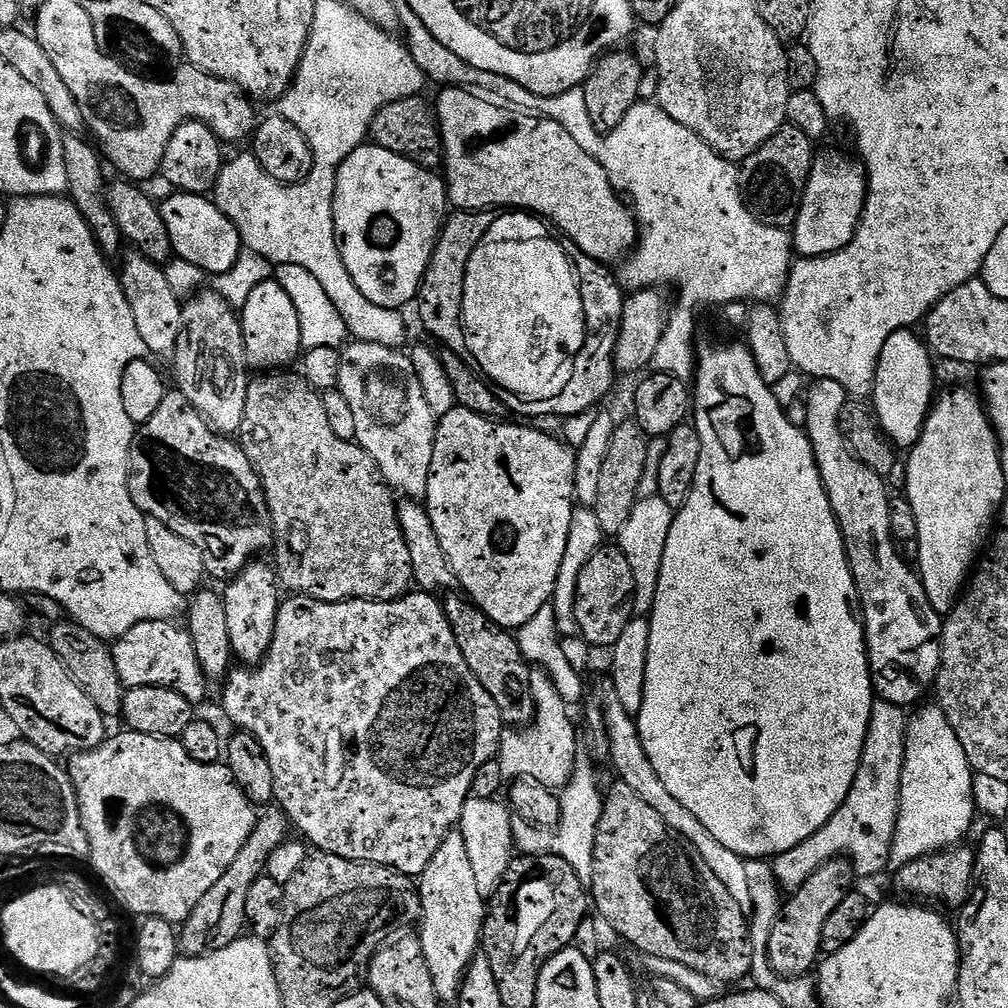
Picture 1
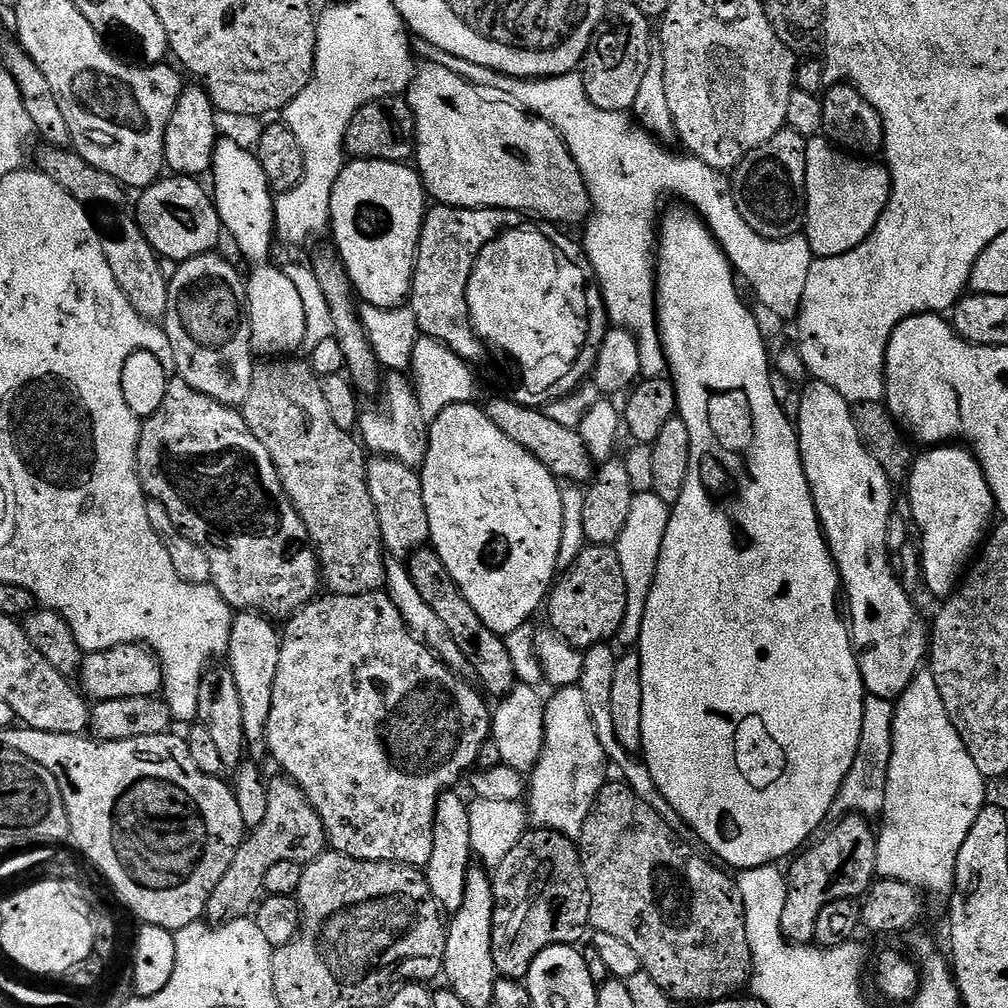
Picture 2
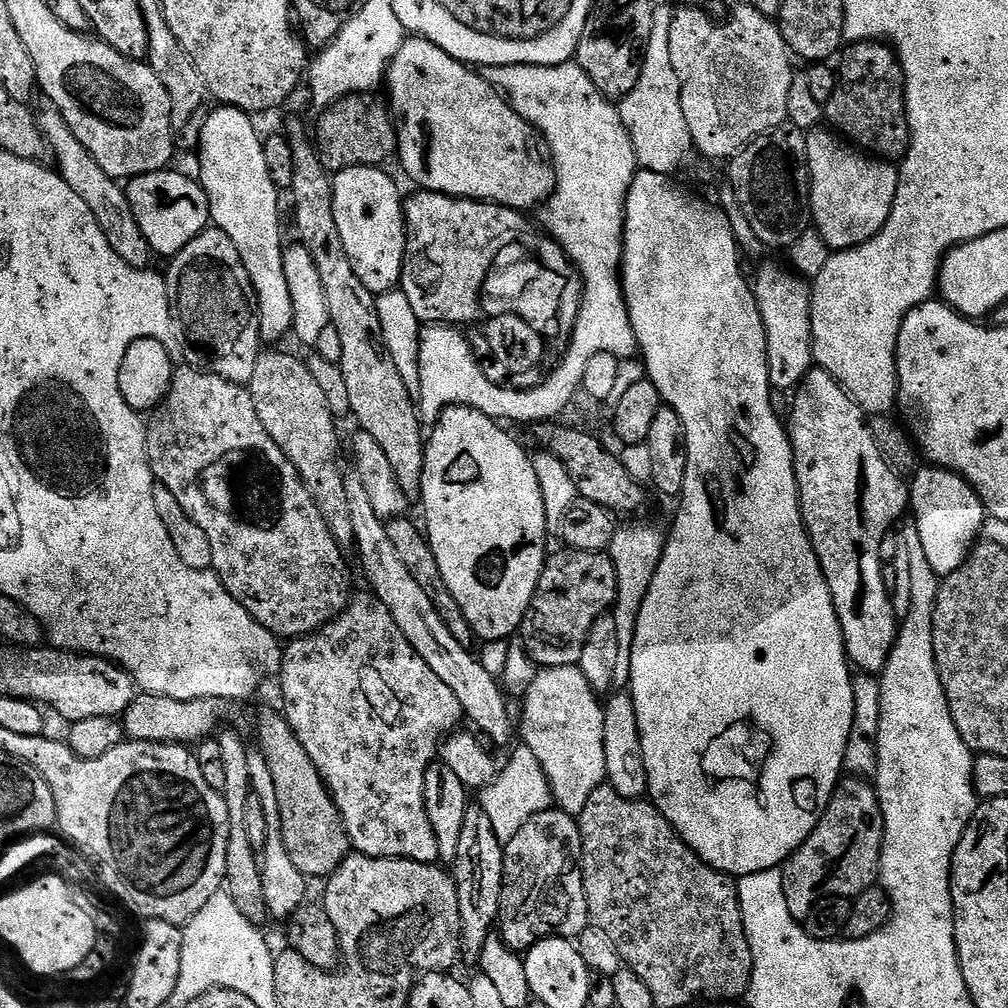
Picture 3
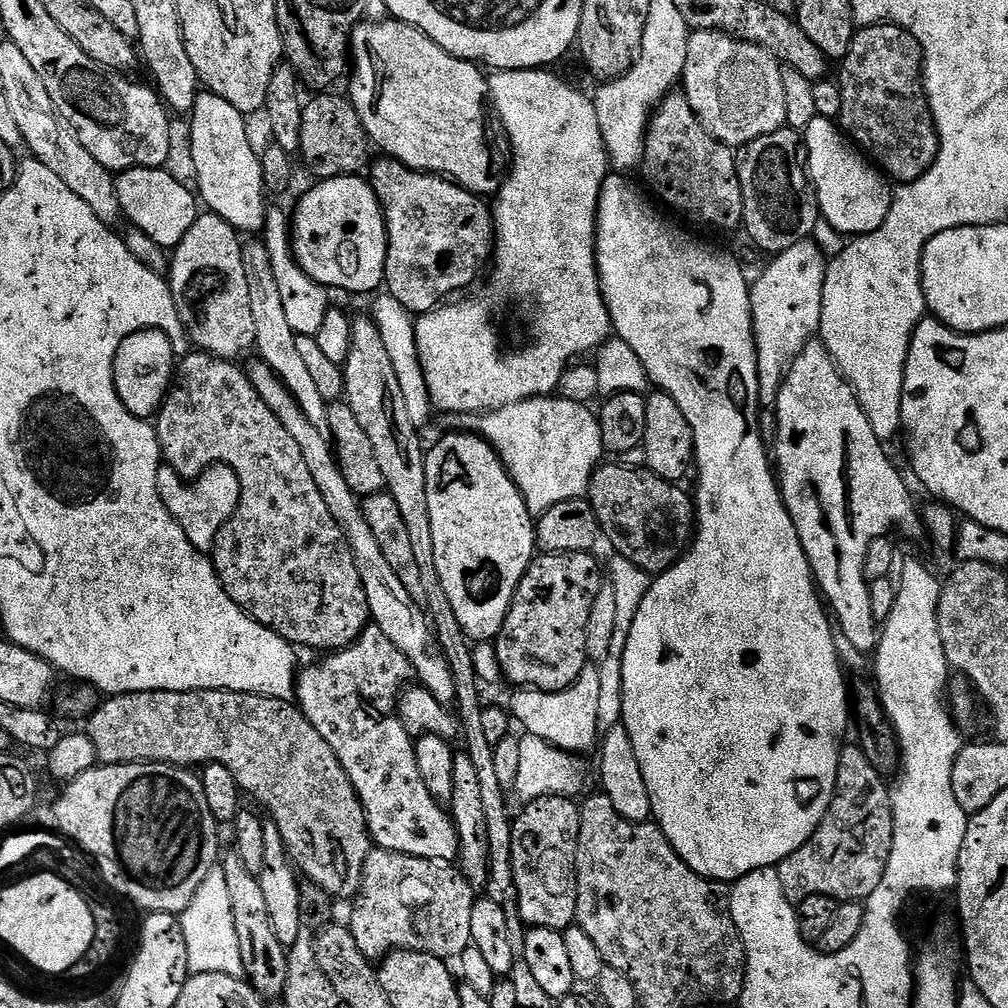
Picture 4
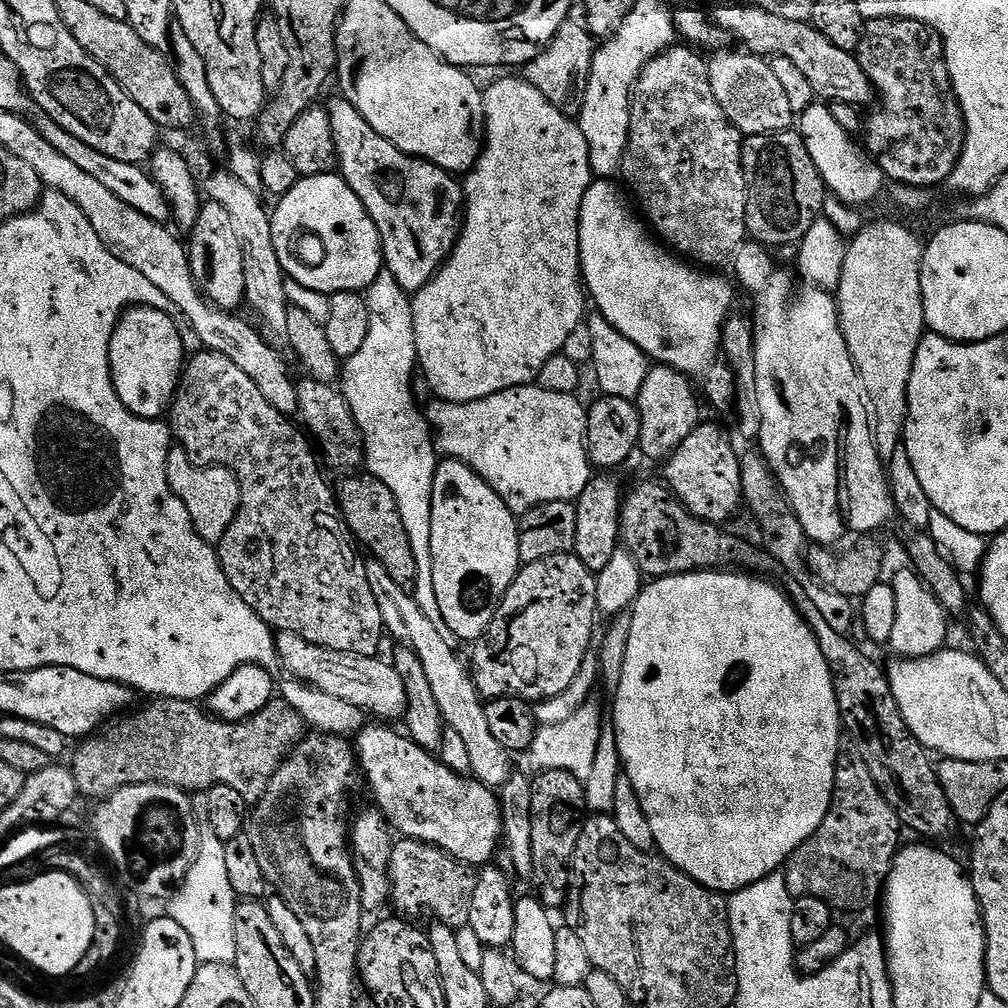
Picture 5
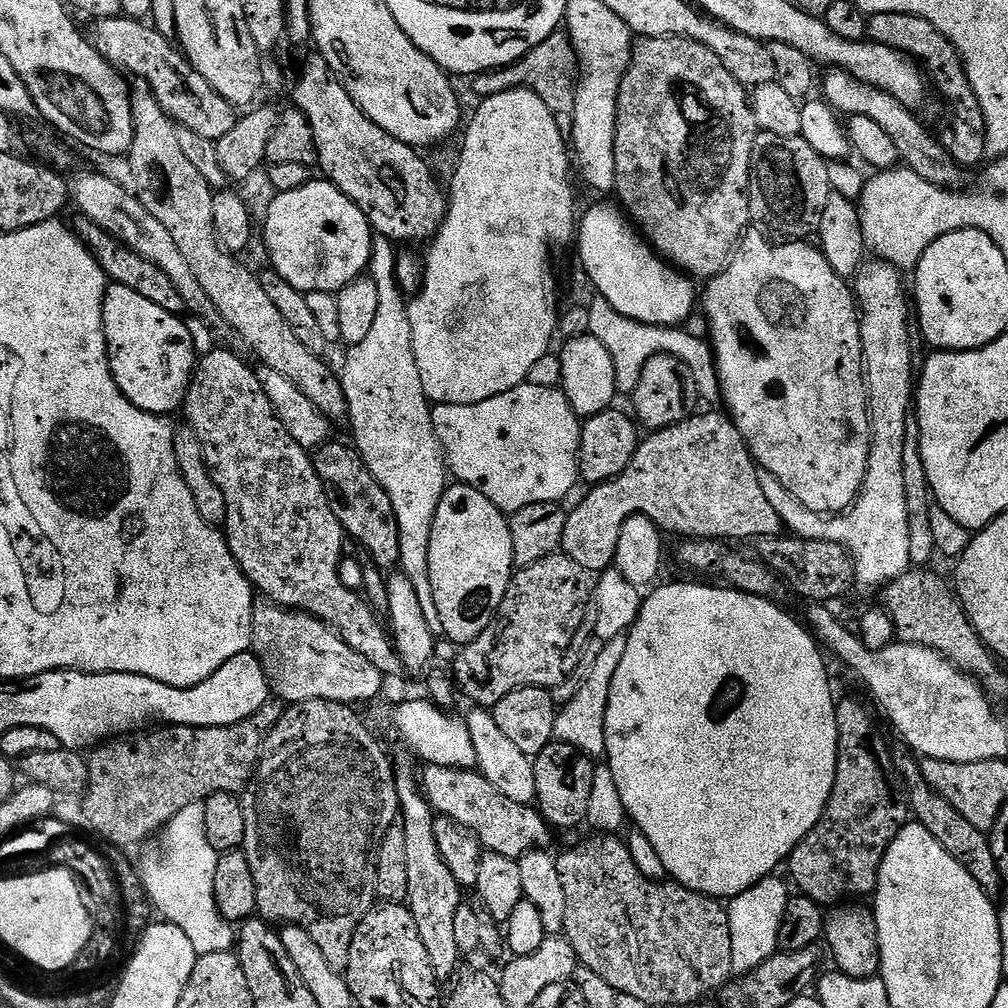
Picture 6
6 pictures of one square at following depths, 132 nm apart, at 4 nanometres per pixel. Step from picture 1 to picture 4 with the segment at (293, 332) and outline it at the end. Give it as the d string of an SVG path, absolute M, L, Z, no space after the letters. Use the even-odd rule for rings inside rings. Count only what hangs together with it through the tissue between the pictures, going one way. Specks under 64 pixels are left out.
M207 90L201 91L200 96L194 104L194 110L190 114L192 120L192 168L196 171L196 184L199 199L202 201L209 213L220 216L230 226L241 234L256 234L264 227L264 215L268 213L269 205L264 204L266 189L262 178L262 166L259 155L250 146L246 138L245 113L234 110L226 98L218 98L218 94Z

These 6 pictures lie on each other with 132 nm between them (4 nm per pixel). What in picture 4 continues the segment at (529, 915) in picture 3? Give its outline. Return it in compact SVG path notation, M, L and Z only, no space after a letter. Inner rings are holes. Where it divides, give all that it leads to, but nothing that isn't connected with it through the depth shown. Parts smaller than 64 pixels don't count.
M543 796L527 801L515 817L513 872L521 918L529 929L565 930L577 923L576 855L580 833L580 804L567 796Z

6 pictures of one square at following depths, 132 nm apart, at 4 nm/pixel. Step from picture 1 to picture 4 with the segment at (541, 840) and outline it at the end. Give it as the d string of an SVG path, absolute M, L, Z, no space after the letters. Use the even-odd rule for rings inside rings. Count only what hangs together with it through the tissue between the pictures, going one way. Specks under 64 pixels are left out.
M588 663L582 674L566 690L539 692L536 688L520 688L512 696L511 719L524 727L530 736L537 736L573 754L585 754L597 747L601 735L598 722L598 697L601 693L599 670L595 663Z

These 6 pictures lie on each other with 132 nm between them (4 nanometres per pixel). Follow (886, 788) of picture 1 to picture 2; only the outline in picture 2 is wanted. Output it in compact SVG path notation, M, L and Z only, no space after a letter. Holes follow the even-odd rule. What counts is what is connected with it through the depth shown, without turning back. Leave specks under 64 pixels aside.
M865 695L862 706L862 738L858 738L858 754L854 754L854 766L838 790L831 815L836 818L857 815L865 818L879 817L886 802L886 774L890 774L892 731L896 705L886 698Z

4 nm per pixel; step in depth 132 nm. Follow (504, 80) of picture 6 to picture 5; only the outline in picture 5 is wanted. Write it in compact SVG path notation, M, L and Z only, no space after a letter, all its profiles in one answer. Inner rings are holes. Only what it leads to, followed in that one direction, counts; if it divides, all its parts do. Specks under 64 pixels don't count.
M569 18L558 34L554 34L552 41L529 64L523 65L522 79L530 82L534 90L540 91L550 106L558 106L558 110L567 116L579 117L582 102L586 102L586 86L590 82L590 70L597 47L597 41L587 27L581 21L579 24L575 18Z

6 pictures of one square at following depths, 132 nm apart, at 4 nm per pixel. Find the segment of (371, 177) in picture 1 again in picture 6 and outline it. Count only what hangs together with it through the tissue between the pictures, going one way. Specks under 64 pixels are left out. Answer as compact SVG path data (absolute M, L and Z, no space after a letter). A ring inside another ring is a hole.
M313 178L306 186L289 192L278 192L271 197L268 213L264 216L264 244L268 247L268 256L272 259L271 267L290 286L299 292L331 292L333 294L345 288L367 269L372 253L372 225L366 214L352 200L342 194L333 184L324 178Z

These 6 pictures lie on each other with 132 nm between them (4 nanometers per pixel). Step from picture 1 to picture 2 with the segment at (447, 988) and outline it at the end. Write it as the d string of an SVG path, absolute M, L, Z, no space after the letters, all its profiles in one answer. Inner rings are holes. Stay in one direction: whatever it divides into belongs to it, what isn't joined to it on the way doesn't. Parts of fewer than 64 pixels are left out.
M449 790L438 798L434 818L434 850L426 869L428 885L434 898L445 913L454 914L462 906L462 894L466 894L466 874L474 864L470 842L469 801L459 796L459 791Z

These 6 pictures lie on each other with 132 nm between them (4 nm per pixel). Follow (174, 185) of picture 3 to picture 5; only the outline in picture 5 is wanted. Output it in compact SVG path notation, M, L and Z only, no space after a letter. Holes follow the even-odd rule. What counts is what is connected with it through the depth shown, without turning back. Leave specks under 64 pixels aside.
M37 111L35 115L34 123L37 130L42 134L42 138L46 138L46 142L50 142L50 146L54 146L54 150L58 150L58 154L66 154L66 158L70 158L70 162L76 163L83 172L92 175L96 181L102 182L102 186L106 186L106 190L111 190L118 198L122 198L122 202L126 202L126 206L134 206L134 210L138 210L138 214L146 214L146 218L159 224L164 224L169 219L170 213L164 191L160 189L160 184L156 179L141 165L118 162L118 158L109 158L106 154L102 154L102 150L94 150L94 146L86 146L86 142L74 138L74 134L70 134L62 126L58 126L58 122L51 120L45 112Z

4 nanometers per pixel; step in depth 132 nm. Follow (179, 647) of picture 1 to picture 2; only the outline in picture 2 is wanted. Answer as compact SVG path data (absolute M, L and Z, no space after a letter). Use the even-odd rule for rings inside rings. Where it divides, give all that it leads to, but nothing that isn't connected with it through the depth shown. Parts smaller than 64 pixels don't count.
M123 644L110 650L87 653L81 659L78 684L89 701L114 698L160 696L164 687L164 668L151 648L143 644Z

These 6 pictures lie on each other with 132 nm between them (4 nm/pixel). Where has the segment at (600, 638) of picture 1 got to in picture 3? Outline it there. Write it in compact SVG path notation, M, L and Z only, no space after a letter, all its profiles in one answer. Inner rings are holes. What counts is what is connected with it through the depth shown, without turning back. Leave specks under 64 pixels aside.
M568 548L547 557L538 591L524 615L525 650L540 668L579 665L586 638L597 627L596 619L616 602L616 571L607 552L583 552Z

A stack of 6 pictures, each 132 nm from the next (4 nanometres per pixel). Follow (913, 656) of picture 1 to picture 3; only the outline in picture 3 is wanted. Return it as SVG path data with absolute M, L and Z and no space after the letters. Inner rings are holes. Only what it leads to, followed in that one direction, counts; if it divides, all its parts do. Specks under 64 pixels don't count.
M813 367L793 396L796 397L792 400L792 421L789 419L786 427L792 443L804 525L834 598L834 610L842 626L849 661L857 669L860 667L861 673L880 674L895 646L898 618L896 620L896 608L888 597L888 584L884 581L886 564L880 560L879 550L882 538L893 531L892 523L909 511L910 488L901 473L885 460L884 452L872 436L864 411L850 399L846 390L842 390L842 386L838 386L838 382L834 382L834 378L830 378L830 374Z

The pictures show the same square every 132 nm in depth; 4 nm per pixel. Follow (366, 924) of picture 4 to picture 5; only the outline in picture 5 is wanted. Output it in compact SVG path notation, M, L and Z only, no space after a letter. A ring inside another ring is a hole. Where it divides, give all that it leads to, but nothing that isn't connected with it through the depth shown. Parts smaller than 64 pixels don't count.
M400 838L393 843L392 857L390 858L390 878L392 879L391 903L396 904L397 913L404 914L408 911L409 917L424 916L429 912L441 924L447 924L449 928L463 928L470 918L470 902L474 898L474 886L476 885L476 872L460 860L454 860L446 855L441 848L435 848L432 844L424 844L421 840Z

